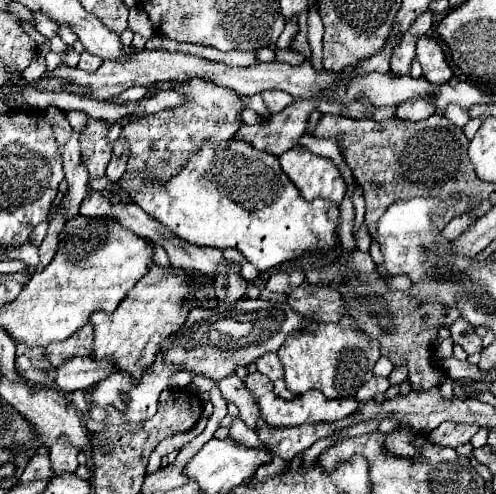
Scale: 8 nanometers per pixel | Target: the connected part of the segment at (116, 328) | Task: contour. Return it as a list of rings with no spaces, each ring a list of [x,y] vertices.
[[[152,263],[148,277],[142,277],[136,283],[136,289],[132,289],[132,293],[124,297],[114,313],[92,313],[90,325],[94,327],[94,347],[90,357],[96,361],[108,359],[116,367],[116,371],[124,371],[138,381],[144,375],[144,369],[152,365],[156,353],[160,351],[160,345],[184,323],[190,307],[182,301],[194,299],[194,295],[196,285],[186,271],[162,271]]]

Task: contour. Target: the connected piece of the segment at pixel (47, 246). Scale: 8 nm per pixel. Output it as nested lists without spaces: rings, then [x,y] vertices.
[[[56,217],[56,221],[50,221],[50,227],[48,227],[48,235],[44,237],[44,241],[40,243],[40,265],[46,267],[54,253],[56,253],[56,245],[58,245],[58,233],[60,229],[64,227],[64,221],[60,221],[60,217]]]

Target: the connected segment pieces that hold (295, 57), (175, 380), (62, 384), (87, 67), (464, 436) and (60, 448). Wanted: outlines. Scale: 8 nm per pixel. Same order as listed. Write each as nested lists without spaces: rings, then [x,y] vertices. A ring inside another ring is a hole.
[[[276,49],[276,61],[290,61],[290,65],[296,66],[301,65],[305,56],[301,53],[288,51],[290,49],[284,49],[284,51],[280,51],[280,49]]]
[[[185,370],[179,371],[172,376],[172,379],[170,379],[169,387],[185,388],[192,382],[195,376],[196,374],[193,372],[188,372]]]
[[[72,357],[56,367],[54,387],[60,387],[64,393],[72,393],[96,385],[104,373],[108,373],[108,369],[104,369],[104,365],[96,365],[90,357]]]
[[[82,53],[82,55],[80,55],[78,69],[82,69],[82,71],[96,71],[100,65],[102,65],[102,59],[92,57],[90,53]]]
[[[446,421],[442,425],[438,425],[430,435],[428,439],[432,443],[438,443],[442,447],[458,447],[458,445],[464,445],[472,439],[472,435],[478,433],[480,427],[476,425],[468,425],[468,423],[462,423],[462,425],[456,425],[452,421]]]
[[[60,435],[48,451],[50,451],[52,475],[64,473],[64,471],[70,471],[70,473],[72,473],[72,471],[78,467],[78,461],[76,461],[78,449],[72,447],[72,443],[68,441],[66,435]]]

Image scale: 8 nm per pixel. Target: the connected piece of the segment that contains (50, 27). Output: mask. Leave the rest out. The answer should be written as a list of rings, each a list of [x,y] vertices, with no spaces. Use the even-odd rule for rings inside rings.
[[[30,9],[30,13],[32,13],[32,17],[34,17],[34,25],[36,25],[36,31],[40,31],[42,35],[46,35],[48,39],[50,37],[54,37],[56,35],[56,29],[58,29],[58,25],[46,15],[46,13],[42,13],[40,9]]]

